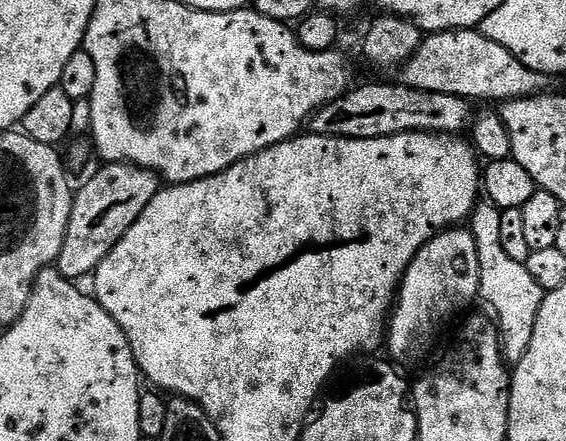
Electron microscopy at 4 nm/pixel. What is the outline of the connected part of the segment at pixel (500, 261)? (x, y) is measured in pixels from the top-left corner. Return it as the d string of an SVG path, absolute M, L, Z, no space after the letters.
M489 202L479 203L472 213L472 231L480 262L478 291L481 299L486 299L487 306L495 312L493 315L496 317L501 339L525 341L536 326L536 314L542 305L544 293L540 286L536 286L536 278L528 274L525 264L518 264L508 258L508 254L504 254L504 248L500 246L501 217L502 212Z

